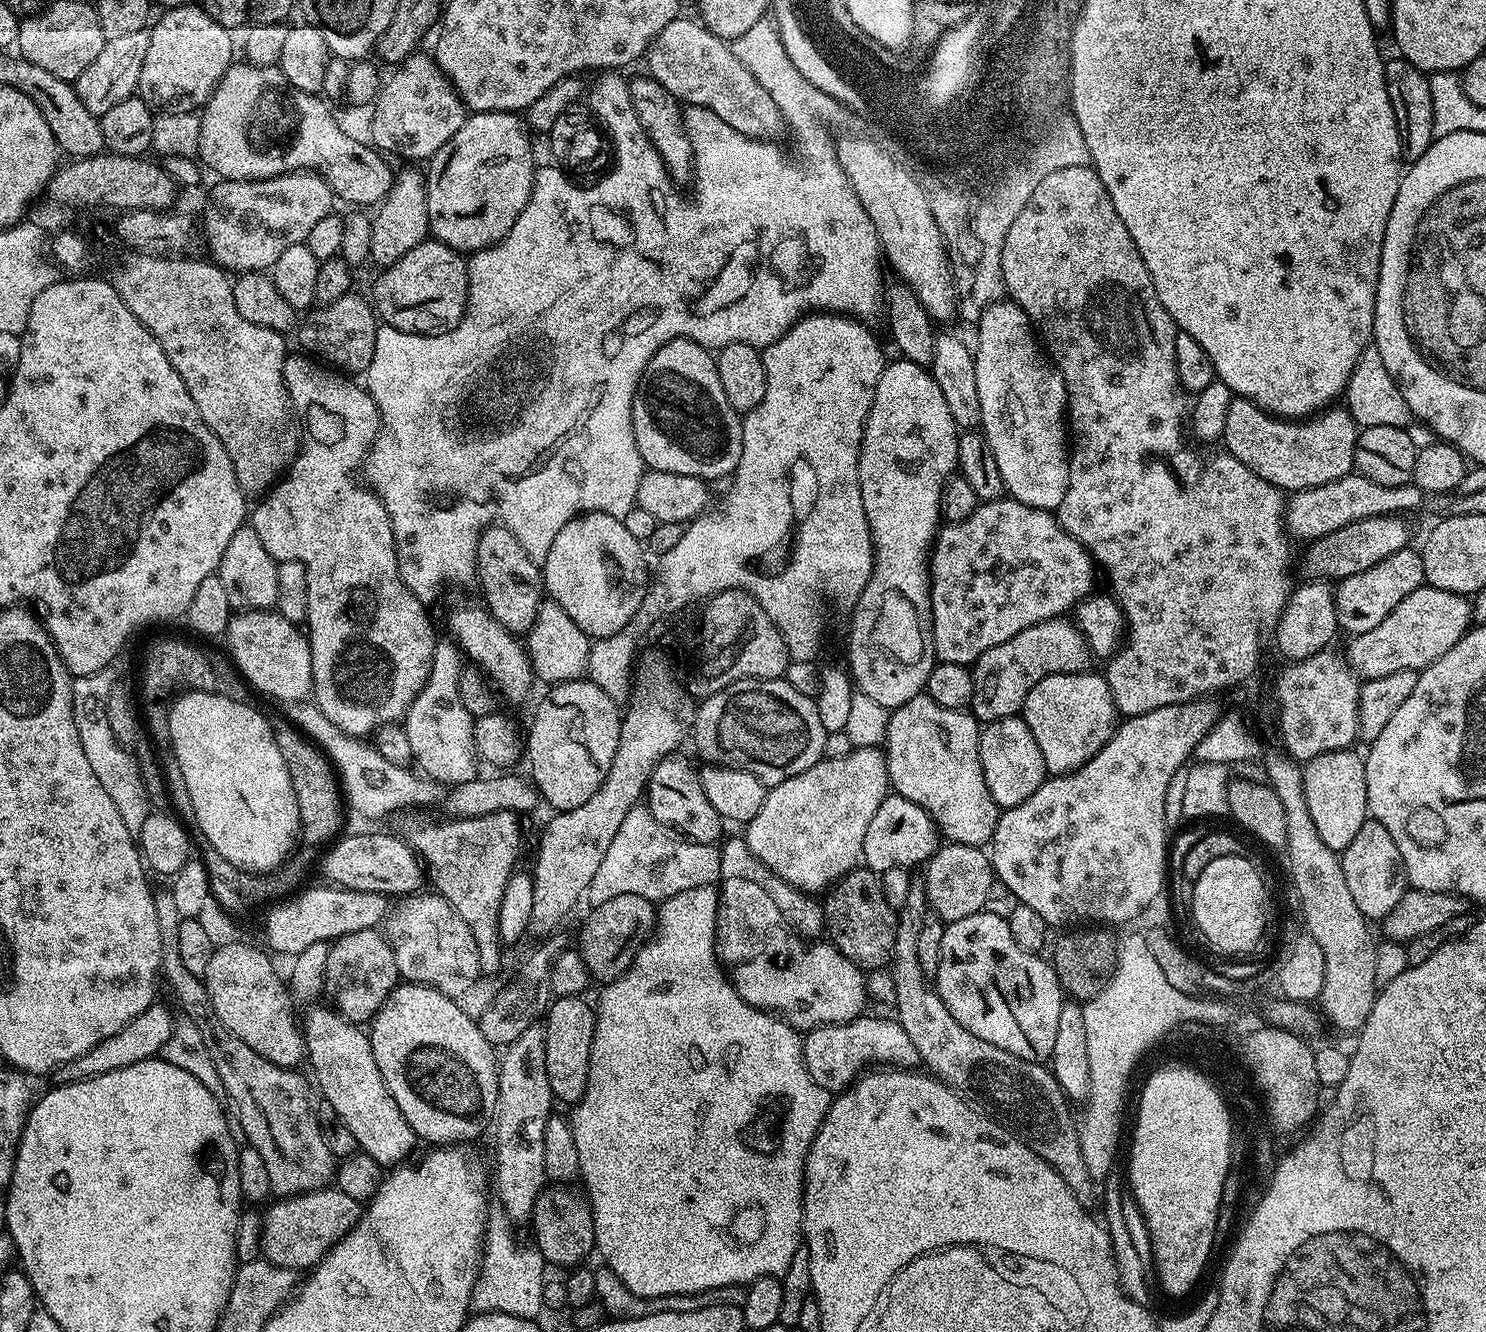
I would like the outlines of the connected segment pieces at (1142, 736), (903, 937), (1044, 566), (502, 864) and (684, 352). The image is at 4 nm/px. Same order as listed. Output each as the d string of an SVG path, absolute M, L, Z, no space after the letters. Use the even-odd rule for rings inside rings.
M1201 698L1192 700L1189 704L1175 704L1174 706L1162 706L1158 710L1150 710L1146 714L1127 717L1117 727L1115 734L1078 770L1067 772L1061 776L1049 775L1026 802L1022 802L1013 808L1005 808L1001 811L996 829L990 841L990 859L992 871L995 879L1001 880L1019 898L1021 904L1030 906L1030 910L1035 910L1037 914L1042 914L1044 921L1053 929L1064 930L1069 926L1112 926L1108 924L1128 924L1139 912L1144 912L1160 896L1160 891L1165 891L1164 870L1166 871L1166 857L1169 855L1170 836L1166 831L1164 819L1166 818L1166 788L1170 784L1170 778L1179 767L1189 763L1188 755L1195 753L1199 749L1202 738L1206 738L1209 730L1221 719L1222 711L1215 704L1215 699Z
M914 882L910 886L906 906L898 909L896 917L890 961L896 995L895 1020L913 1040L920 1055L920 1064L931 1075L959 1092L965 1100L979 1106L987 1115L999 1120L1065 1180L1083 1208L1095 1209L1098 1184L1086 1170L1077 1121L1076 1124L1072 1121L1072 1112L1068 1109L1070 1101L1062 1086L1058 1086L1051 1067L1018 1058L1010 1054L1010 1050L1001 1050L991 1042L970 1034L970 1030L966 1030L966 1026L962 1026L962 1022L958 1022L958 1018L946 1010L946 1002L942 1002L930 983L930 977L922 970L922 962L918 960L918 938L922 921L929 910L923 883Z
M1001 498L999 500L986 500L977 503L974 514L965 520L954 520L945 523L937 531L934 547L930 552L930 583L932 586L932 645L936 651L936 659L942 664L963 664L971 666L975 664L977 658L986 654L990 646L998 646L1014 634L1022 634L1030 626L1034 626L1043 620L1054 620L1071 613L1075 609L1076 603L1086 596L1093 595L1092 579L1098 576L1097 569L1091 554L1084 547L1065 531L1060 525L1059 519L1047 508L1031 508L1022 502L1011 498Z
M498 812L440 821L412 815L416 814L399 817L399 835L420 857L427 879L436 887L433 889L456 911L458 918L470 926L470 934L474 934L474 942L478 942L481 977L498 975L505 951L498 930L498 914L502 910L506 882L518 868L516 851L520 848L520 824L516 821L519 820L517 813Z
M681 338L666 342L656 351L654 358L650 358L646 370L636 383L632 421L638 454L642 454L645 465L651 471L686 474L713 482L719 476L731 477L738 466L738 458L742 458L741 413L730 406L726 390L722 390L722 378L718 378L715 355L693 340Z

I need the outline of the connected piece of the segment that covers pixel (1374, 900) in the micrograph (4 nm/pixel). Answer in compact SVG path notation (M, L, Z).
M1371 818L1364 820L1362 830L1358 830L1354 842L1339 853L1339 858L1342 874L1346 874L1346 886L1350 886L1350 895L1358 910L1362 910L1364 919L1369 922L1383 921L1410 887L1402 854L1398 854L1398 846L1394 846L1394 838L1390 838L1386 826Z

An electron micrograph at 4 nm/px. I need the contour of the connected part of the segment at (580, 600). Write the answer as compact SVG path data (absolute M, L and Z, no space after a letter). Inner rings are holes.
M585 512L575 516L573 520L566 522L566 526L562 526L562 530L558 530L558 538L554 538L554 543L550 546L550 554L546 554L542 575L547 599L558 602L558 606L562 606L562 610L566 610L566 614L570 614L571 620L578 625L578 630L585 632L592 640L601 640L610 634L618 634L618 630L622 630L622 626L626 626L626 622L630 622L634 618L634 614L638 614L638 606L642 606L648 593L650 564L644 561L644 552L640 548L643 548L641 540L630 535L621 517L611 516L605 512Z

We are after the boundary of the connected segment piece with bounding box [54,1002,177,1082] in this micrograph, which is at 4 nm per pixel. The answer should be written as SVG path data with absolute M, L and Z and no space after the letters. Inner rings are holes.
M154 1002L138 1018L130 1018L118 1034L110 1034L110 1038L102 1038L98 1046L94 1046L78 1058L71 1060L62 1067L57 1068L54 1076L57 1081L71 1082L74 1080L89 1080L98 1074L110 1074L110 1070L122 1070L126 1066L134 1066L134 1062L146 1062L159 1057L163 1053L166 1042L170 1042L172 1032L177 1021L172 1020L172 1012L161 1002Z

